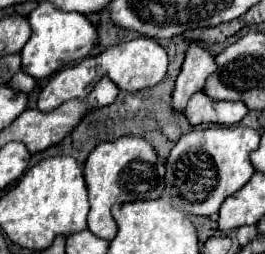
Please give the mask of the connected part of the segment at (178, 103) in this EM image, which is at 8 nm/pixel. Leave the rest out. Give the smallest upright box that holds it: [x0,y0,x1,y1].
[173,42,217,116]

